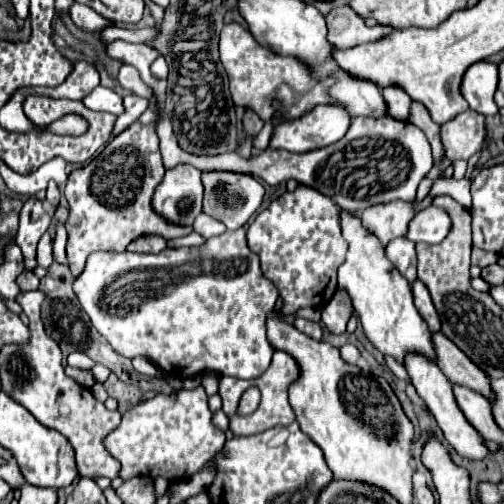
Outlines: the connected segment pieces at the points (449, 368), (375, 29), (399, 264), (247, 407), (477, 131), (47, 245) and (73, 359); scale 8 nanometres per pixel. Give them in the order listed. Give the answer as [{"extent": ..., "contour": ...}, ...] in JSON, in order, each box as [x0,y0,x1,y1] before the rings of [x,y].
[{"extent":[432,332,492,400],"contour":[[[442,332],[432,336],[434,346],[436,346],[436,362],[438,368],[458,386],[464,388],[472,388],[478,394],[482,394],[484,398],[492,400],[492,386],[490,386],[490,378],[488,374],[484,374],[484,370],[480,370],[462,350],[458,350],[458,346],[454,342],[450,342]]]},{"extent":[326,6,392,50],"contour":[[[342,6],[326,14],[326,22],[328,22],[328,40],[340,50],[376,42],[392,32],[390,26],[378,26],[378,24],[366,26],[364,18],[356,16],[350,6]]]},{"extent":[386,238,416,284],"contour":[[[394,238],[386,246],[386,258],[396,266],[396,270],[412,284],[416,280],[416,250],[406,238]]]},{"extent":[236,386,260,414],"contour":[[[250,386],[240,398],[236,414],[252,414],[258,408],[258,404],[260,404],[260,390],[256,390],[256,386]]]},{"extent":[442,110,486,162],"contour":[[[474,110],[458,114],[452,122],[446,122],[442,126],[442,142],[446,158],[450,162],[470,160],[474,154],[480,152],[484,136],[486,136],[486,124],[482,114]]]},{"extent":[36,240,52,268],"contour":[[[40,240],[38,250],[36,250],[36,262],[42,268],[48,268],[52,264],[52,240]]]},{"extent":[68,350,94,368],"contour":[[[76,350],[76,352],[72,352],[72,354],[68,354],[68,364],[72,364],[72,366],[78,366],[78,368],[92,368],[94,366],[94,362],[84,354],[84,352],[80,352],[80,350]]]}]

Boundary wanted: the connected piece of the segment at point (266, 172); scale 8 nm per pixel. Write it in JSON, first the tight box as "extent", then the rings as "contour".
{"extent":[136,100,432,212],"contour":[[[152,100],[146,108],[146,112],[136,120],[138,124],[154,124],[156,134],[160,138],[160,152],[166,168],[172,168],[176,164],[192,164],[198,170],[232,170],[232,172],[244,172],[262,178],[266,184],[276,186],[280,182],[286,182],[294,178],[300,184],[312,186],[318,192],[330,196],[342,210],[358,212],[374,204],[404,200],[412,202],[416,198],[416,188],[420,180],[426,176],[426,172],[432,168],[432,150],[428,146],[428,138],[424,138],[424,132],[410,122],[400,122],[390,116],[372,120],[372,118],[354,118],[346,136],[326,148],[318,148],[306,154],[292,154],[286,150],[264,150],[256,158],[240,158],[234,152],[228,154],[216,154],[216,156],[196,156],[188,154],[178,146],[178,140],[172,132],[172,122],[168,116],[164,116]]]}

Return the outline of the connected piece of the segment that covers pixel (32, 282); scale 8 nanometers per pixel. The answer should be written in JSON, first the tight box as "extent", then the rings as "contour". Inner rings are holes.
{"extent":[16,270,38,290],"contour":[[[26,270],[16,278],[16,284],[20,286],[20,290],[36,290],[38,288],[38,278],[32,272]]]}

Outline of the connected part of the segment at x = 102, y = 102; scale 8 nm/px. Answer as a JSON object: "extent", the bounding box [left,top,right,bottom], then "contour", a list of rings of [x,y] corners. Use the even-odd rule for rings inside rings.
{"extent":[82,86,124,116],"contour":[[[104,86],[94,88],[82,102],[90,110],[106,110],[106,112],[112,112],[116,116],[124,114],[124,104],[122,104],[120,96],[116,96],[116,92],[110,92],[110,88],[104,88]]]}

